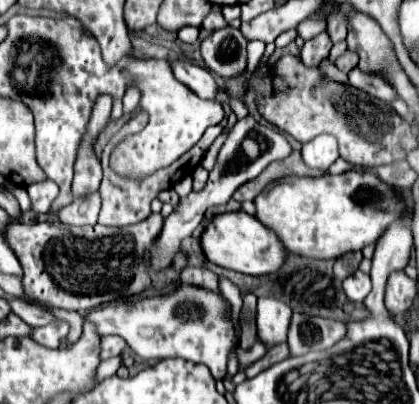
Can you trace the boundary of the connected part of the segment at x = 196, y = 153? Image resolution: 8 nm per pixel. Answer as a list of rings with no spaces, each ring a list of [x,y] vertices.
[[[136,110],[136,114],[108,140],[108,144],[104,146],[104,152],[102,152],[102,168],[104,168],[104,178],[102,178],[102,184],[100,184],[100,194],[102,194],[102,210],[100,210],[100,218],[98,222],[100,224],[106,224],[106,226],[128,226],[128,224],[136,224],[136,222],[142,222],[150,216],[150,202],[166,188],[172,188],[180,178],[188,176],[194,172],[194,168],[202,162],[206,150],[210,148],[210,144],[216,140],[216,136],[222,132],[222,126],[212,126],[204,132],[204,136],[198,140],[198,144],[186,152],[184,156],[180,156],[174,164],[170,164],[168,168],[162,168],[158,172],[154,172],[150,178],[142,180],[142,182],[136,182],[136,180],[122,180],[116,172],[112,172],[112,168],[108,166],[108,156],[110,152],[114,150],[114,146],[124,140],[126,136],[130,134],[136,134],[140,132],[140,128],[144,128],[144,124],[148,122],[148,112],[144,110]]]

